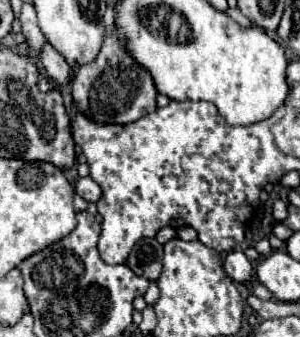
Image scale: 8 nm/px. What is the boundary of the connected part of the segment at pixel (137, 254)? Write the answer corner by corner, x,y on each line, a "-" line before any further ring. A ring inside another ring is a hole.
143,238
141,242
137,242
137,246
133,246
127,258
127,266
137,276
145,276
149,282
155,282
159,278
163,268
161,262
163,262
163,246
155,238

